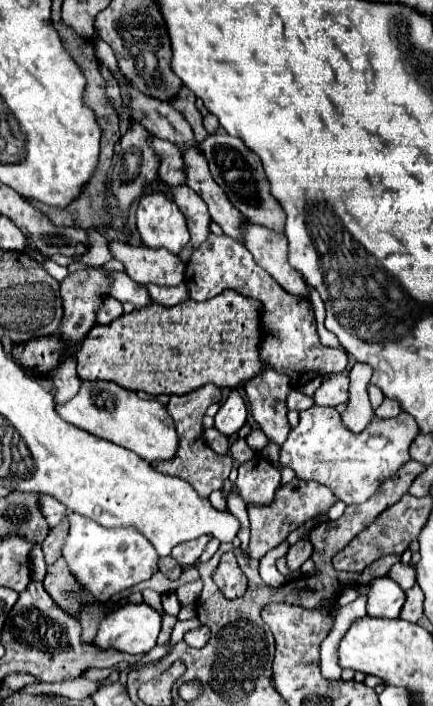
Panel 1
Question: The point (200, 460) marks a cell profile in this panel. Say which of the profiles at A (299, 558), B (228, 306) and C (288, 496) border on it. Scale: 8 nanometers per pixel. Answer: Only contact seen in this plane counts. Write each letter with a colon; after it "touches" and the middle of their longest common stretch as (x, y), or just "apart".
A: apart
B: touches (197, 388)
C: apart

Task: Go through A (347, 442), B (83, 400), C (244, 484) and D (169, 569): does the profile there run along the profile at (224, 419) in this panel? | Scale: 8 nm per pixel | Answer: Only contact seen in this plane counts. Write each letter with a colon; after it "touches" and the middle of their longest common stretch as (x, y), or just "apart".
A: apart
B: apart
C: apart
D: apart

